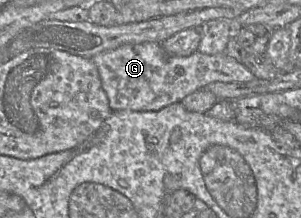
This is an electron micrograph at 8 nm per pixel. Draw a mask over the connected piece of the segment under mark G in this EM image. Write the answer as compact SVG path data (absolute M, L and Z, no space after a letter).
M159 42L126 44L114 50L95 55L91 60L95 63L102 87L107 94L109 106L113 111L157 111L175 102L180 102L188 94L203 88L212 82L248 82L255 76L245 65L225 52L208 55L195 51L188 56L168 55Z

